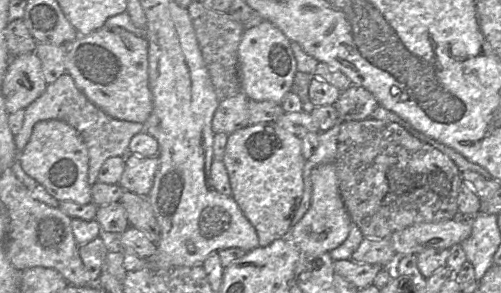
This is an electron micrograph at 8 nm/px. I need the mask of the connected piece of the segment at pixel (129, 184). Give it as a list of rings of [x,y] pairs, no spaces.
[[[128,153],[124,162],[124,170],[118,184],[123,190],[147,197],[159,167],[158,157],[140,157]]]

